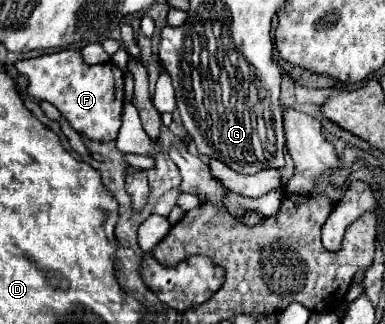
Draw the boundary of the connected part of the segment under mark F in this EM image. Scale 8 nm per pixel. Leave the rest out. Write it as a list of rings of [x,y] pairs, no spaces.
[[[64,49],[60,53],[42,55],[36,59],[20,59],[16,61],[16,69],[20,75],[28,77],[30,95],[56,105],[72,129],[94,141],[116,139],[122,125],[124,73],[114,63],[86,65],[78,49]]]

